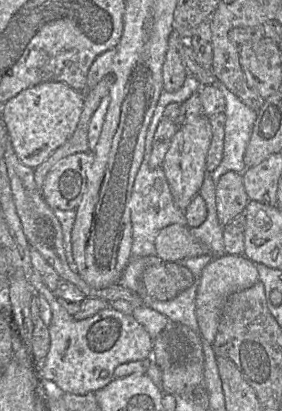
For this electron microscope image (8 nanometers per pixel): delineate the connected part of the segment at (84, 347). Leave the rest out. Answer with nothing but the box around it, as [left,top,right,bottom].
[29,266,153,395]

